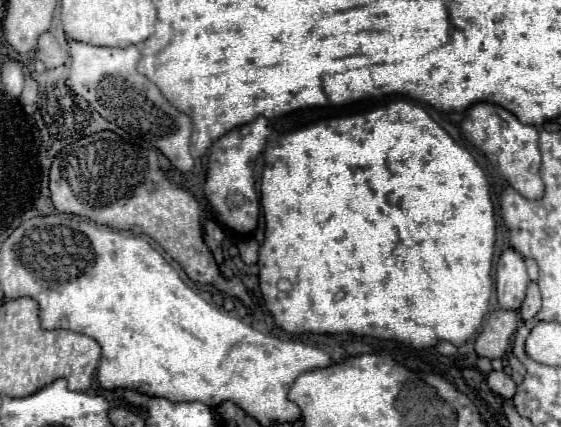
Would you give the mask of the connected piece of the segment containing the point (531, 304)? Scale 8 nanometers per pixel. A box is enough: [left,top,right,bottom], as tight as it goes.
[519,282,541,320]

